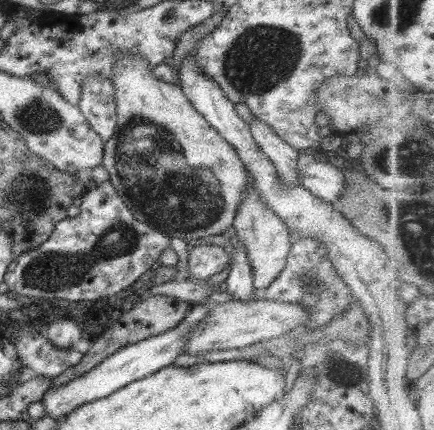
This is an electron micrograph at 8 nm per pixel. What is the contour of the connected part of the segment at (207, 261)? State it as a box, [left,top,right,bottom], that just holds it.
[187,244,229,280]

